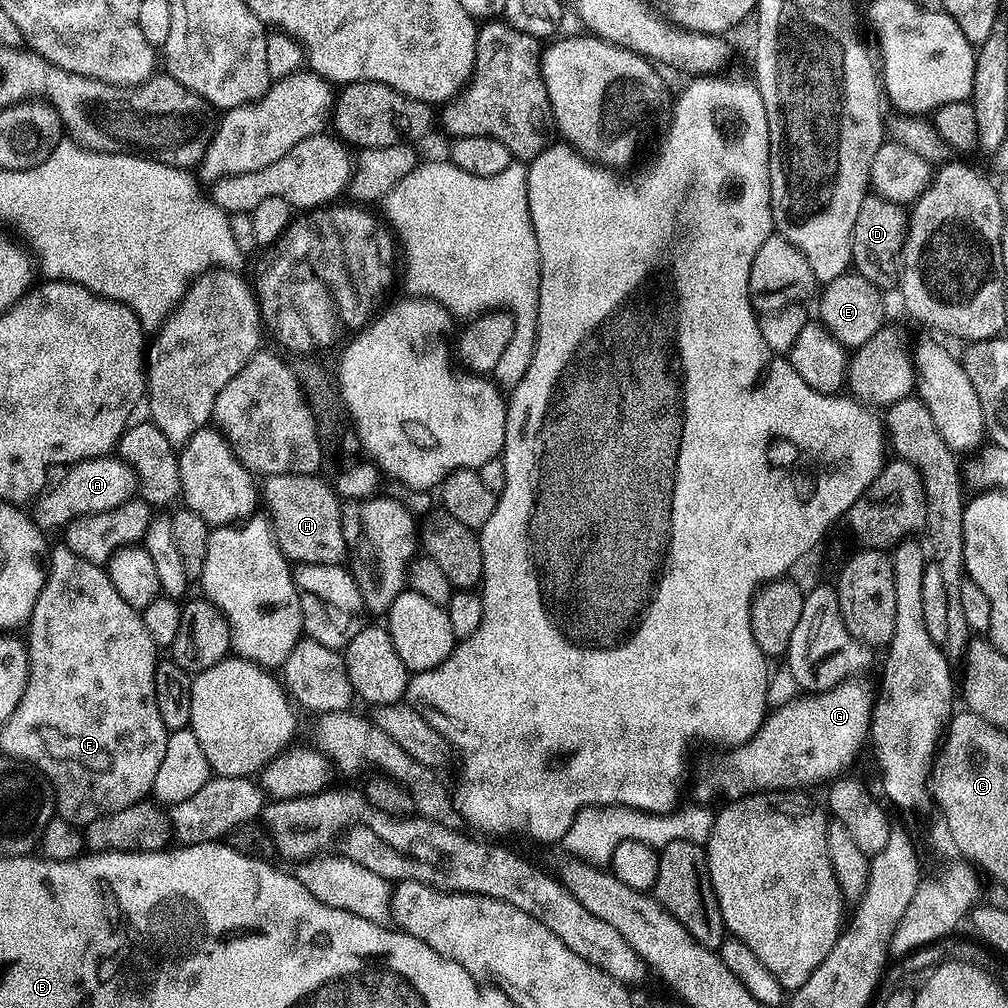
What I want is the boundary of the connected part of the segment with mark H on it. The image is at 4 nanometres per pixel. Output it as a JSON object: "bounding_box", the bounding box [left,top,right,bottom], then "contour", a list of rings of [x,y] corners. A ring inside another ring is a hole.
{"bounding_box":[262,474,348,564],"contour":[[[278,474],[277,476],[263,477],[262,508],[271,523],[272,536],[276,539],[278,550],[282,550],[282,554],[289,562],[296,564],[340,564],[345,559],[348,547],[342,534],[341,507],[341,497],[336,495],[336,491],[323,475]]]}

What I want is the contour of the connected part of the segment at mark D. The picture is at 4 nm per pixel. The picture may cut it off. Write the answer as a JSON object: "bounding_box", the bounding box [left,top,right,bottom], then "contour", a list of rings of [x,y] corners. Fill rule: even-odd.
{"bounding_box":[852,194,909,290],"contour":[[[875,194],[865,196],[862,206],[858,206],[852,231],[852,268],[881,290],[899,285],[908,217],[909,213],[901,205]]]}

